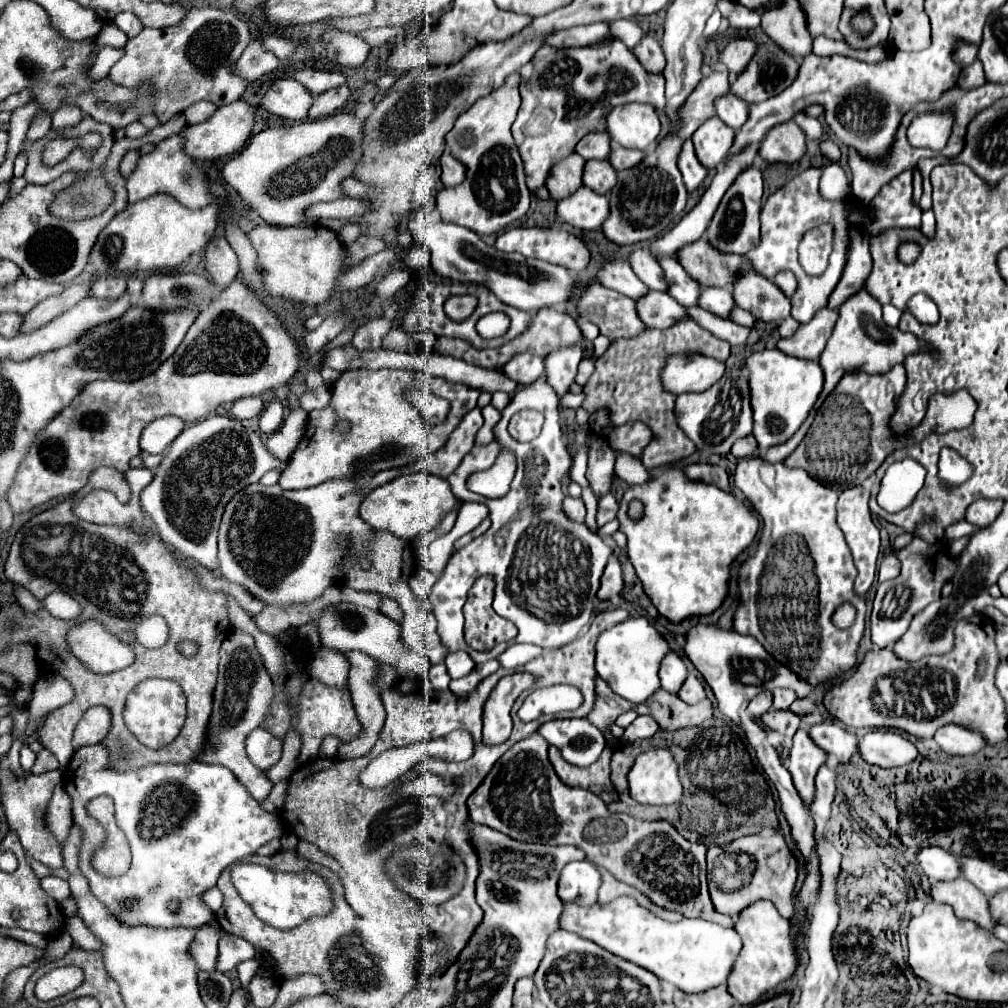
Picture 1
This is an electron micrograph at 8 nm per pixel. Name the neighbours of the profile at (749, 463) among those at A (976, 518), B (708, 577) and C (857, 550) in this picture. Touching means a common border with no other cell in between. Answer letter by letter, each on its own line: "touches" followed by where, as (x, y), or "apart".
A: apart
B: touches (753, 511)
C: touches (850, 553)

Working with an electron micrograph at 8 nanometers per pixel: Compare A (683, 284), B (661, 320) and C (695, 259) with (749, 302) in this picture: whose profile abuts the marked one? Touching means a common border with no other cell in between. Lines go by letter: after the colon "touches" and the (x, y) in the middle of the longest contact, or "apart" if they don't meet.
A: apart
B: apart
C: touches (735, 275)

